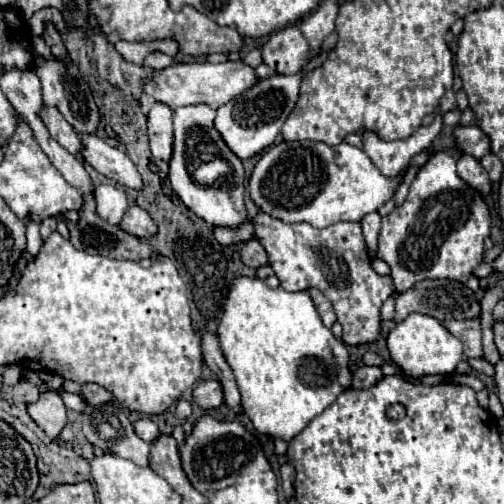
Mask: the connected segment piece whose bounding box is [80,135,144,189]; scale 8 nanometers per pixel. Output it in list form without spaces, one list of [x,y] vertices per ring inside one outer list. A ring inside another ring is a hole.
[[[80,135],[82,137],[82,145],[84,145],[84,161],[90,163],[98,173],[102,173],[104,177],[128,187],[128,189],[142,189],[142,177],[136,169],[136,165],[132,163],[132,159],[106,145],[100,137],[96,135]]]

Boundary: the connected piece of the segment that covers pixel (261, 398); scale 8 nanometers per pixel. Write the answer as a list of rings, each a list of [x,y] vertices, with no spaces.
[[[234,279],[218,339],[240,387],[244,413],[264,435],[290,441],[352,385],[350,353],[322,325],[306,291],[288,293],[282,287],[270,289],[260,279]]]

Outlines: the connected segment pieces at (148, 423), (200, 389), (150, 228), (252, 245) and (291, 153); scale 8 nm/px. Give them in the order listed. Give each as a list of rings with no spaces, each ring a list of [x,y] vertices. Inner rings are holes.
[[[140,419],[134,423],[134,431],[140,439],[148,441],[148,443],[154,443],[158,437],[160,437],[160,429],[158,425],[152,421],[152,419]]]
[[[216,379],[202,381],[202,383],[194,389],[194,401],[196,401],[202,409],[216,409],[216,407],[220,407],[222,401],[224,401],[220,381],[216,381]]]
[[[130,207],[128,213],[124,215],[120,227],[124,231],[128,231],[130,235],[140,237],[140,239],[150,239],[158,231],[158,227],[154,225],[150,213],[144,211],[144,209],[140,209],[140,207]]]
[[[258,239],[244,241],[242,247],[240,247],[240,257],[242,257],[242,263],[248,265],[248,267],[252,267],[252,269],[268,265],[268,255],[266,255],[266,251],[260,245]]]
[[[282,141],[278,145],[272,145],[266,149],[256,163],[252,177],[250,177],[250,197],[262,209],[264,213],[282,219],[284,223],[300,223],[306,221],[318,229],[328,227],[338,221],[360,221],[364,215],[380,209],[386,201],[390,201],[396,193],[396,189],[405,176],[405,172],[399,177],[386,177],[380,173],[380,169],[370,161],[370,157],[348,143],[338,145],[326,145],[322,141]]]

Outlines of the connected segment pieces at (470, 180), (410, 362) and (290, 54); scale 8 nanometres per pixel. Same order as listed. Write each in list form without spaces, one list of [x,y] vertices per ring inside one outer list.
[[[462,155],[458,159],[458,175],[462,177],[462,181],[466,181],[472,189],[478,189],[482,193],[482,197],[486,197],[490,193],[490,179],[488,173],[480,167],[478,159],[470,157],[470,155]]]
[[[422,313],[408,315],[388,333],[386,341],[392,361],[402,369],[406,377],[412,379],[420,379],[426,375],[452,375],[462,359],[462,343],[446,331],[442,321]]]
[[[286,27],[270,37],[262,49],[262,59],[280,75],[296,75],[308,63],[308,43],[296,27]]]

